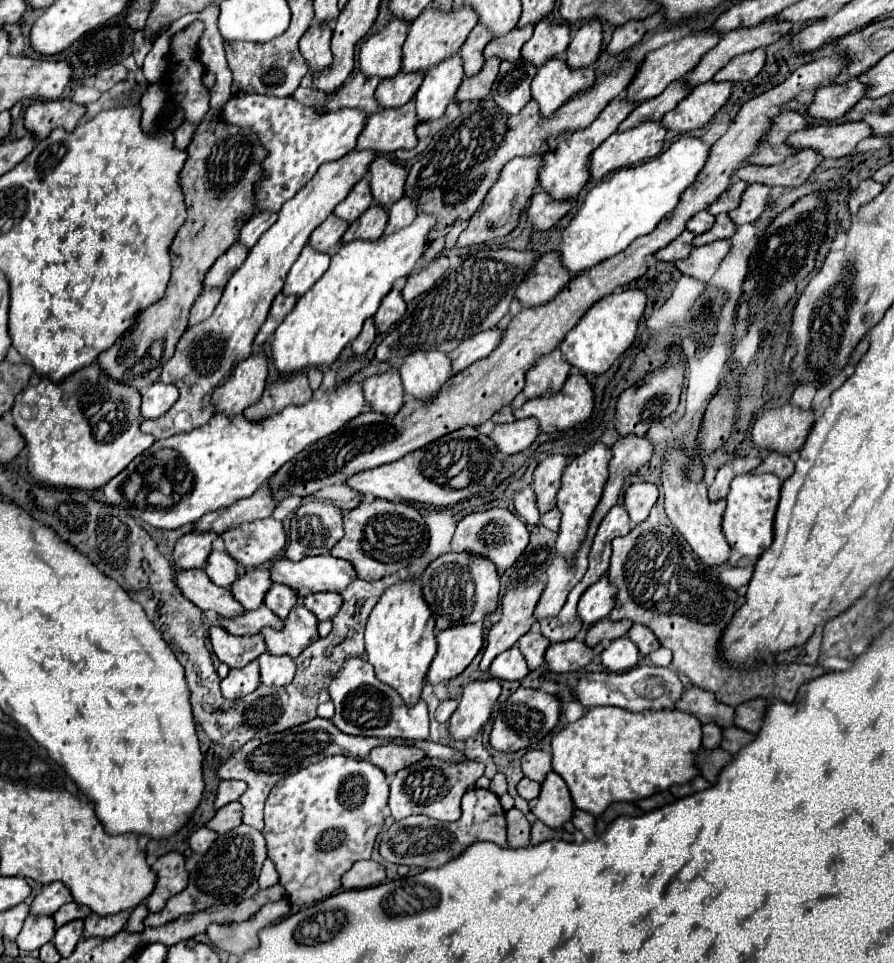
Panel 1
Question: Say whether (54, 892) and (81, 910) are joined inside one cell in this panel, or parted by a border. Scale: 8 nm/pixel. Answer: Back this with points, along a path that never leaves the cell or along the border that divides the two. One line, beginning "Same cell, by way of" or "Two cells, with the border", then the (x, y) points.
Two cells, with the border (52, 916), (56, 914), (56, 912), (60, 910), (62, 906), (65, 906), (67, 903), (73, 902)

